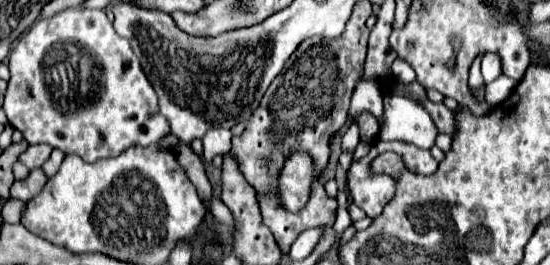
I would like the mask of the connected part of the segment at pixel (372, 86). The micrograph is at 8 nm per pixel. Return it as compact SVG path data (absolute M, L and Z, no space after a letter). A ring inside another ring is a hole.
M362 78L354 90L350 116L354 118L358 112L368 111L376 117L379 125L383 116L383 92L380 84L370 78Z

